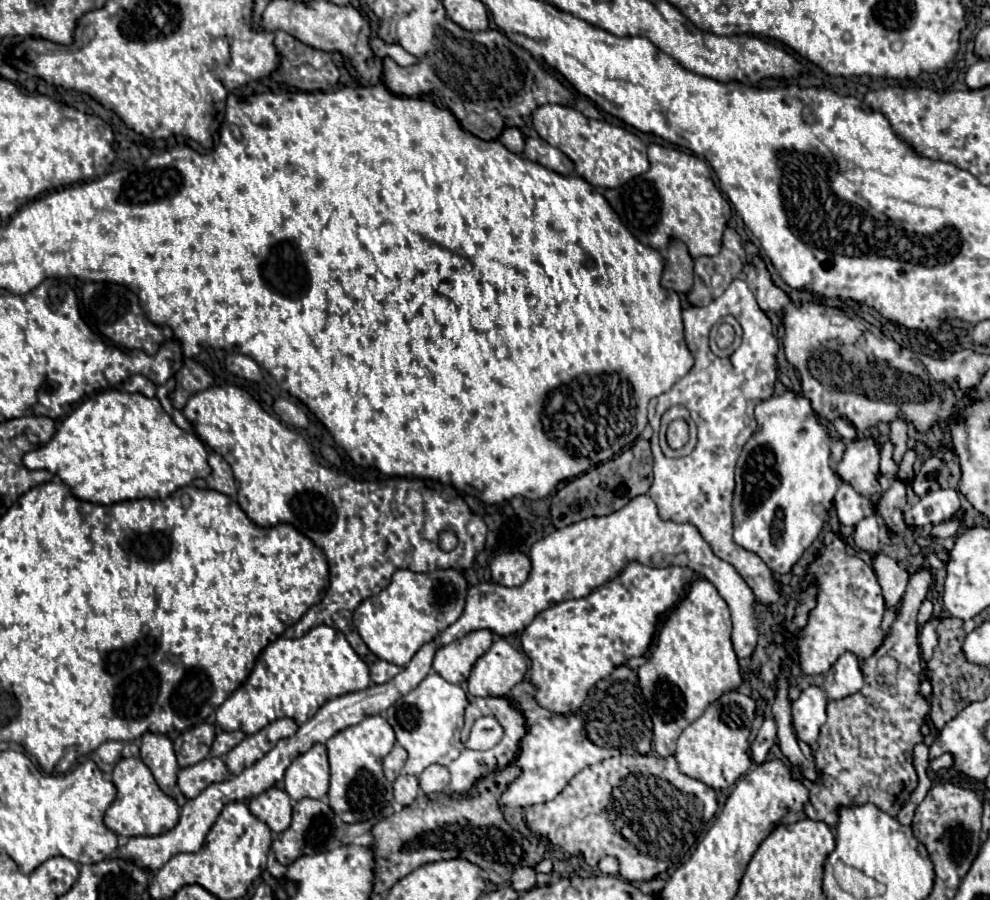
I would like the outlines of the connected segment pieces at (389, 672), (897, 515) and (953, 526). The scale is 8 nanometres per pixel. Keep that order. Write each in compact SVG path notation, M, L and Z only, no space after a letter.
M376 661L372 667L370 667L370 677L374 683L386 683L388 679L392 679L394 675L398 675L402 671L402 667L398 665L392 665L388 661Z
M896 481L880 499L878 503L878 513L882 515L884 525L892 533L900 533L906 529L904 517L902 517L902 507L906 505L906 485L902 481Z
M956 515L950 521L944 521L944 523L936 525L936 527L932 527L930 535L932 537L954 537L960 531L960 527L962 527L962 517Z

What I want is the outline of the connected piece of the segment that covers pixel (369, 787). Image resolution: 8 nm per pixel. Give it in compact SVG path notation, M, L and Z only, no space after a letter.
M380 715L366 717L358 725L352 725L332 739L328 739L328 759L330 759L330 791L328 805L344 823L360 823L380 817L380 813L392 801L392 783L384 777L382 759L394 747L394 731L388 721Z

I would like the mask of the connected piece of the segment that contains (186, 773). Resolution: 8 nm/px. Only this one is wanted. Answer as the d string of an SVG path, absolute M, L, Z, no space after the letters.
M208 757L192 767L184 767L178 773L178 787L188 797L194 799L212 783L222 783L230 779L230 771L220 757Z

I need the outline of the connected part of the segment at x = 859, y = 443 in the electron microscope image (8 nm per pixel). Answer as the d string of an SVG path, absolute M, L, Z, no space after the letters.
M868 435L846 445L846 453L836 467L842 481L850 483L864 497L872 497L882 493L878 483L878 467L880 467L880 449L878 441Z

